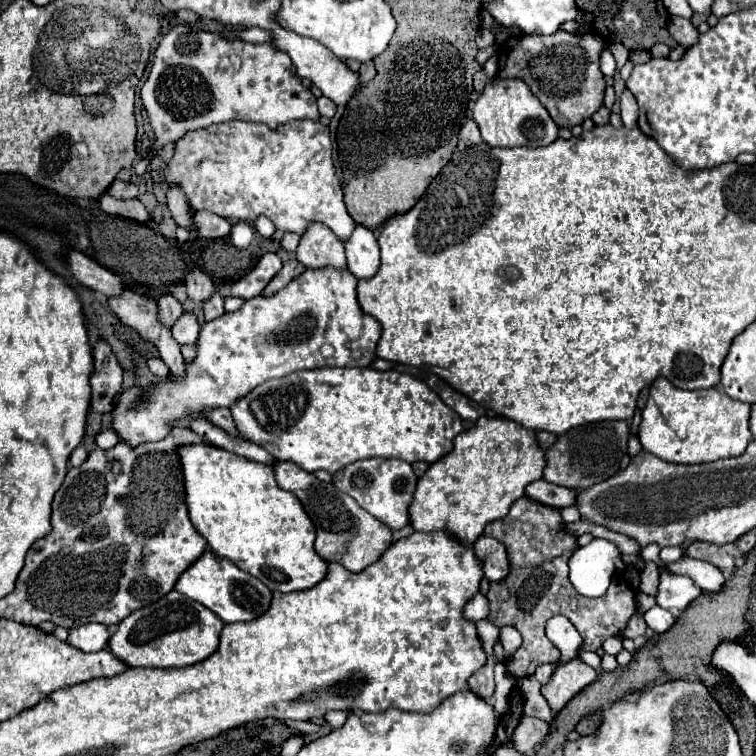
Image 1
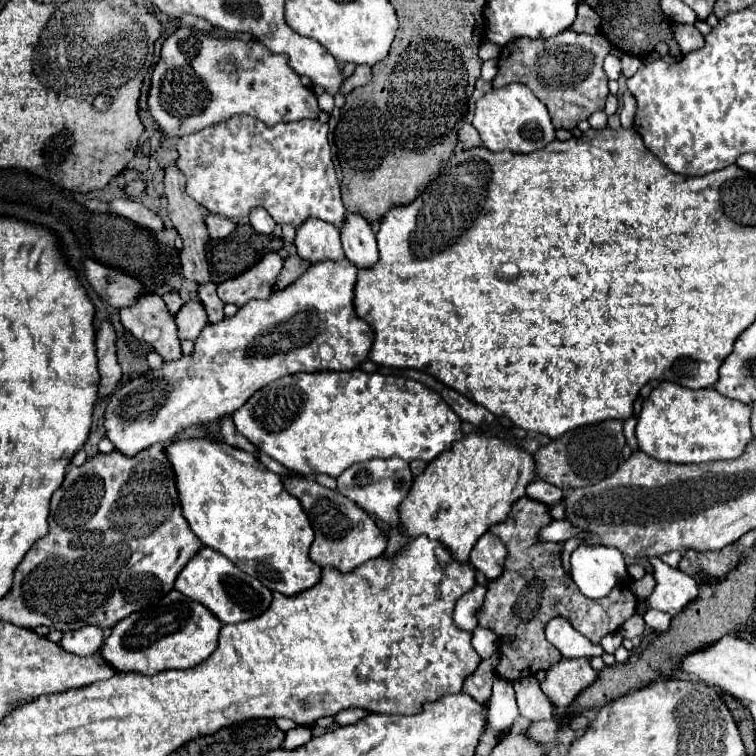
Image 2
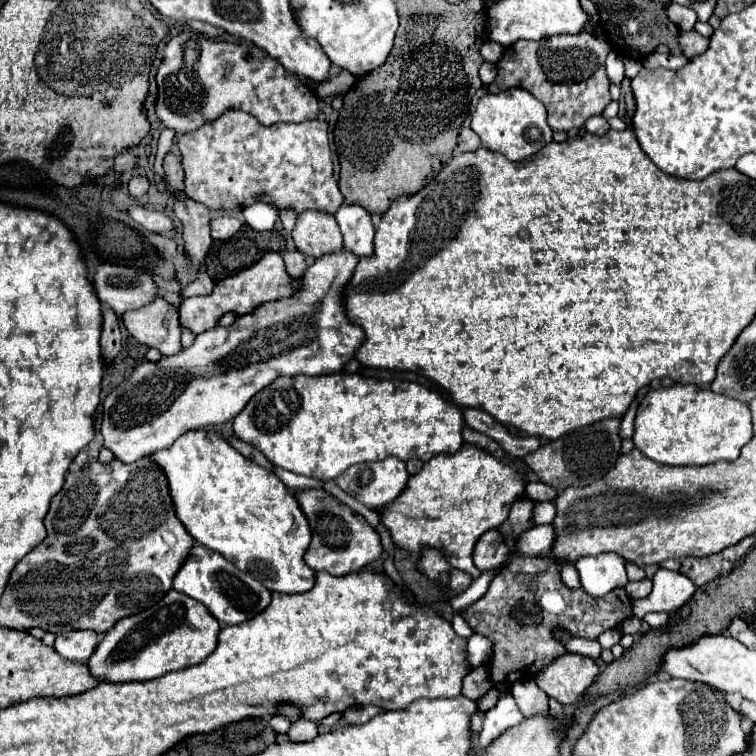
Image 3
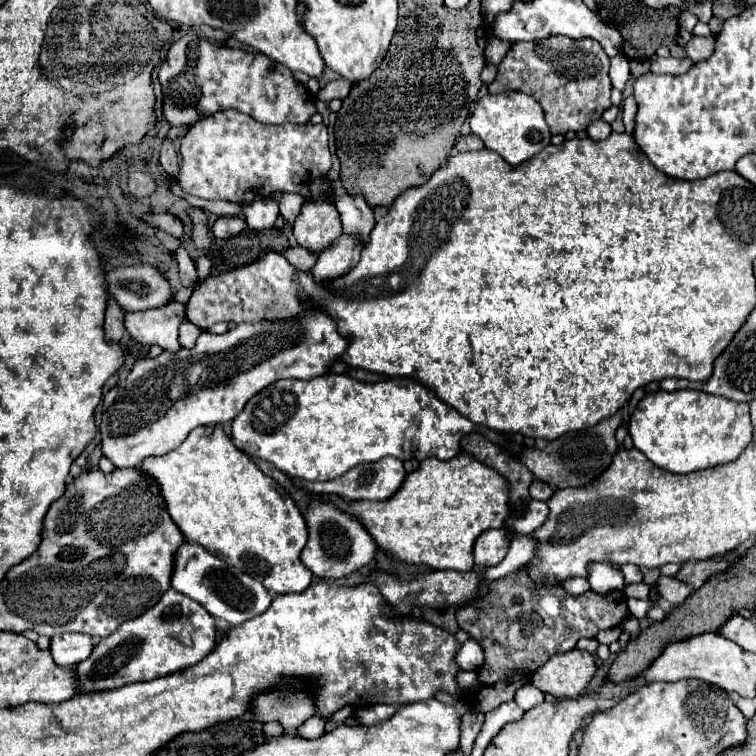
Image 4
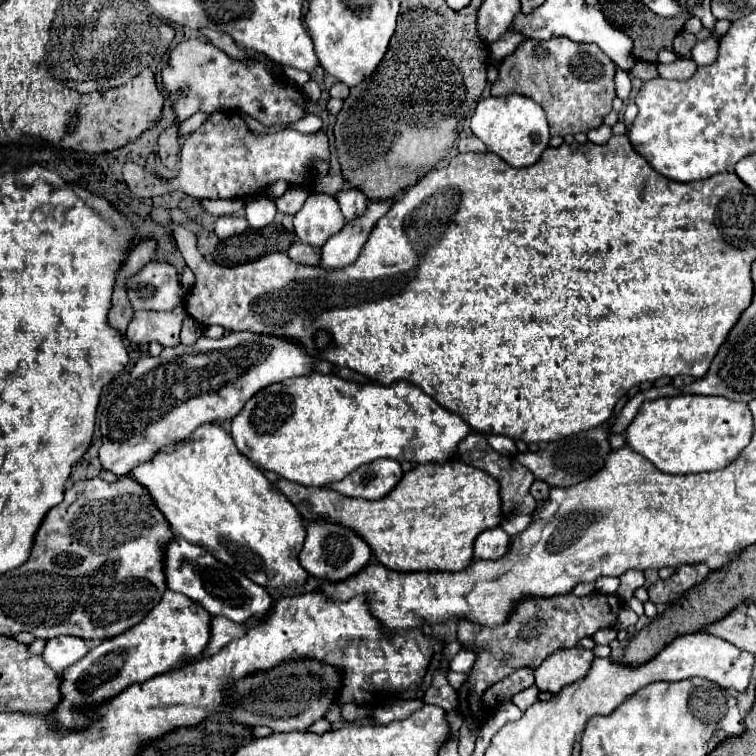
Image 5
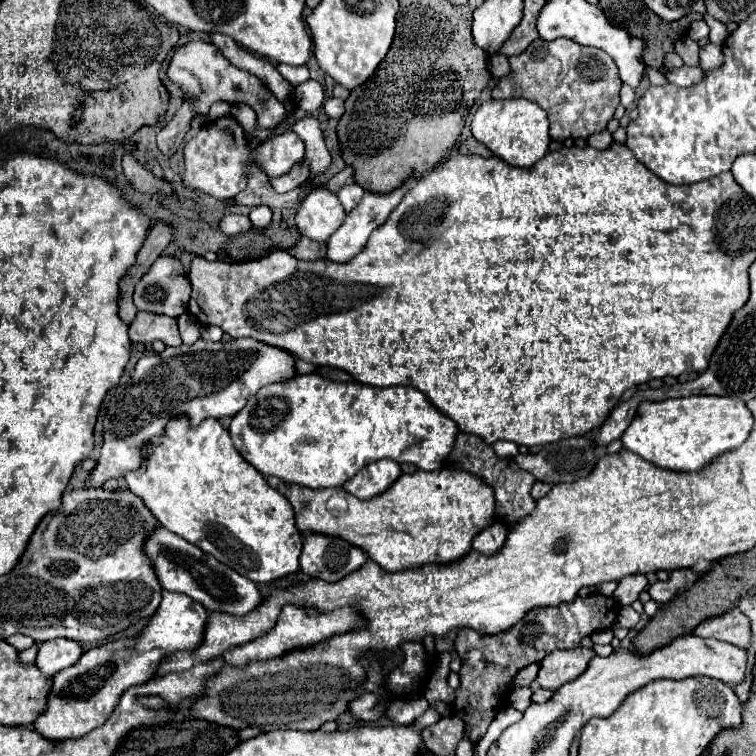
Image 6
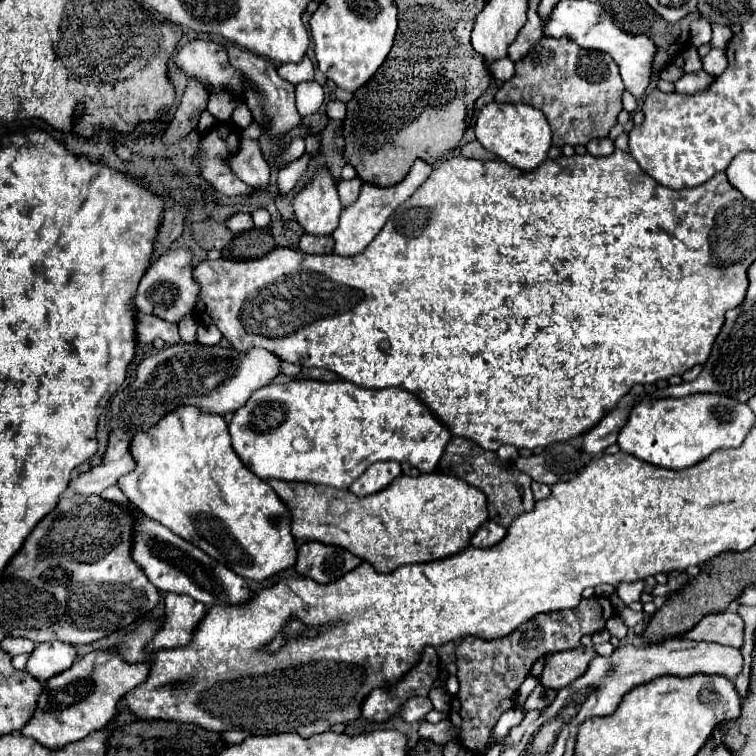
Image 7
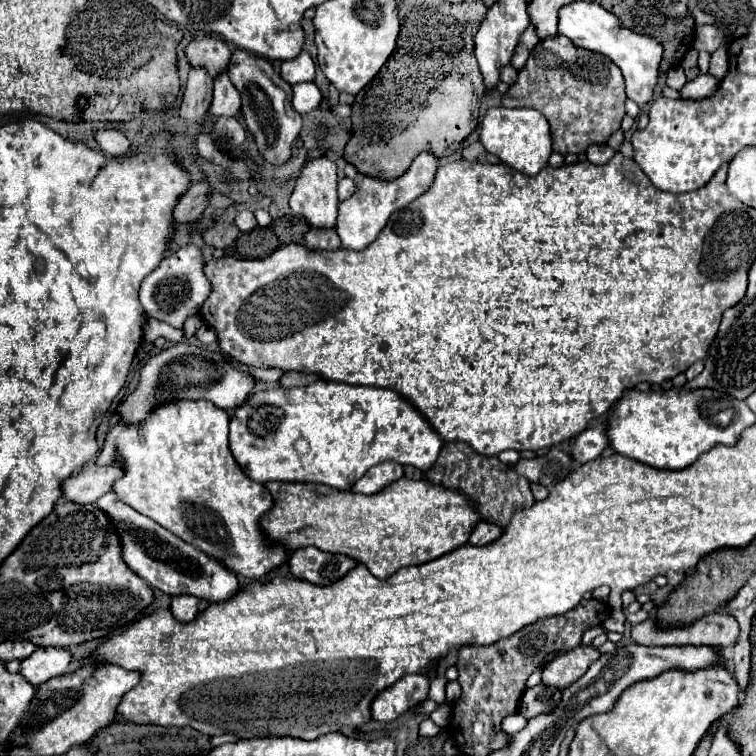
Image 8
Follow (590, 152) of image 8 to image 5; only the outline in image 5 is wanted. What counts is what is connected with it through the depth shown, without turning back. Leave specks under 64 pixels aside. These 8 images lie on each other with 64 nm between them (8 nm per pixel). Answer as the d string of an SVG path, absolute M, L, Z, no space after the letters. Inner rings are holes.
M602 124L602 126L598 126L598 128L592 128L590 132L588 132L588 140L590 142L594 142L594 144L606 144L606 140L612 136L612 130L610 130L610 126L606 126L606 124Z

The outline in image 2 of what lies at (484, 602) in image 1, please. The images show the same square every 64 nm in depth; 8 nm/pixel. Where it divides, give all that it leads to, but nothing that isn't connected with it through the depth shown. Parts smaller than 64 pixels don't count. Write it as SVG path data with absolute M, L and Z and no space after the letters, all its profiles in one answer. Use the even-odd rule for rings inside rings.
M476 586L474 590L470 590L468 594L464 594L458 604L456 604L456 610L454 610L454 620L456 620L456 626L458 628L464 628L464 630L474 630L478 624L476 624L476 612L482 608L484 604L484 594L486 594L486 588L484 586Z

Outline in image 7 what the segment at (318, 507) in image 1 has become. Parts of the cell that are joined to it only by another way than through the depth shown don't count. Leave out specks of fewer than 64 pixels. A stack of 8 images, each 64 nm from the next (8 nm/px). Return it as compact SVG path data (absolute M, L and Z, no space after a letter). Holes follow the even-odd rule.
M304 542L304 546L298 550L296 572L300 574L302 568L302 574L306 578L312 578L320 584L328 584L336 578L342 578L358 564L362 564L362 560L346 548L336 548L320 542Z

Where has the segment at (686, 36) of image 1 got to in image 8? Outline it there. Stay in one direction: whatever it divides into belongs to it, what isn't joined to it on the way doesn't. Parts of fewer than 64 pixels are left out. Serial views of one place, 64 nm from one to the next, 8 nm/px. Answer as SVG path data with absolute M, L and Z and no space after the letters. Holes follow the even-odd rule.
M718 48L716 52L712 52L710 56L710 66L708 66L708 72L712 76L716 76L718 80L722 80L728 72L728 54L724 48Z

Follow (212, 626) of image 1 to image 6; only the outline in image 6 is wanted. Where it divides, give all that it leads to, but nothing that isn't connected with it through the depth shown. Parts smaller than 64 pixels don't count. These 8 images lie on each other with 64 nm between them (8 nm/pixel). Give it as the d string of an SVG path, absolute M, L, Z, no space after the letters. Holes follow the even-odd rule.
M164 592L158 612L150 622L130 638L110 640L98 648L90 648L70 668L54 676L54 686L48 696L46 712L34 722L34 728L50 740L66 740L88 734L108 720L120 696L130 688L148 682L156 676L158 666L168 654L180 650L196 650L204 638L208 610L192 598L176 592Z

